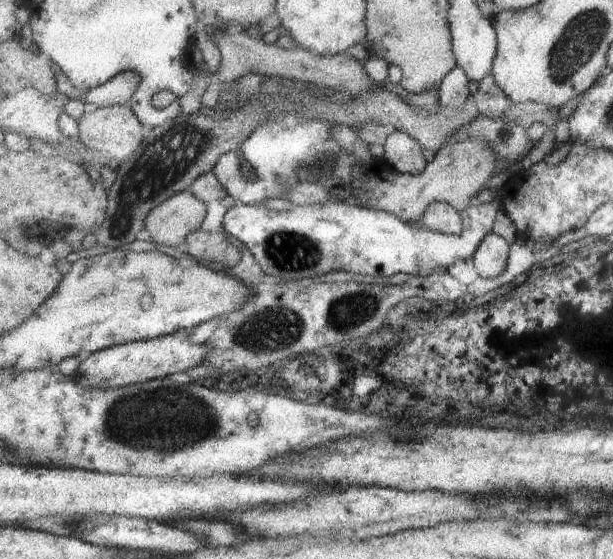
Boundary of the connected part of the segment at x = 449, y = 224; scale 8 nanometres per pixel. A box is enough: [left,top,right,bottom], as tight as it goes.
[422,203,462,235]

